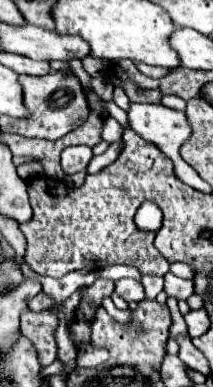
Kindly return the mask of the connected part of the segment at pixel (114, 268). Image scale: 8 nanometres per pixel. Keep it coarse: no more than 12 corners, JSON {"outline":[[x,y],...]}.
{"outline":[[109,265],[101,269],[103,279],[133,277],[141,273],[133,265]]}

